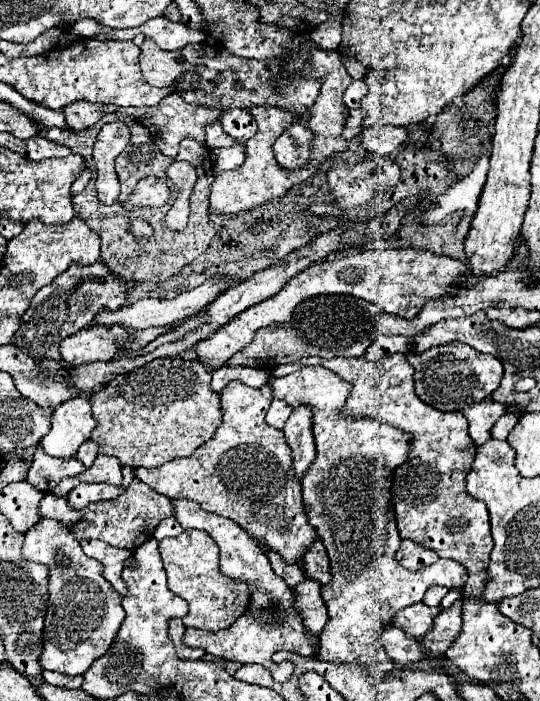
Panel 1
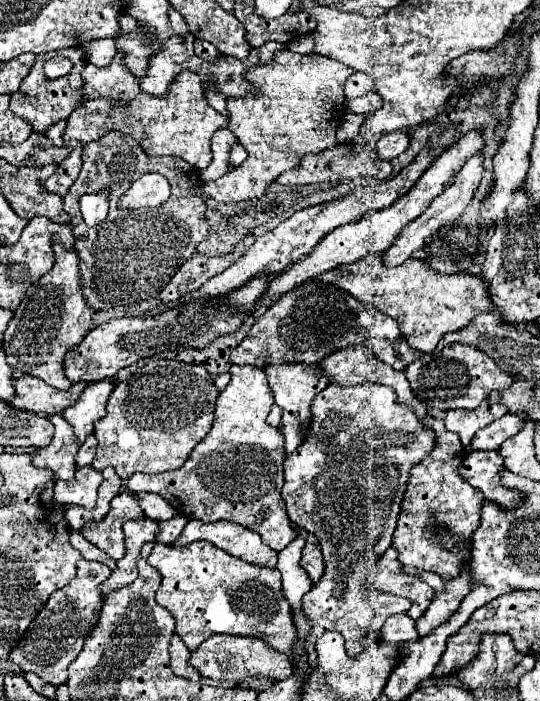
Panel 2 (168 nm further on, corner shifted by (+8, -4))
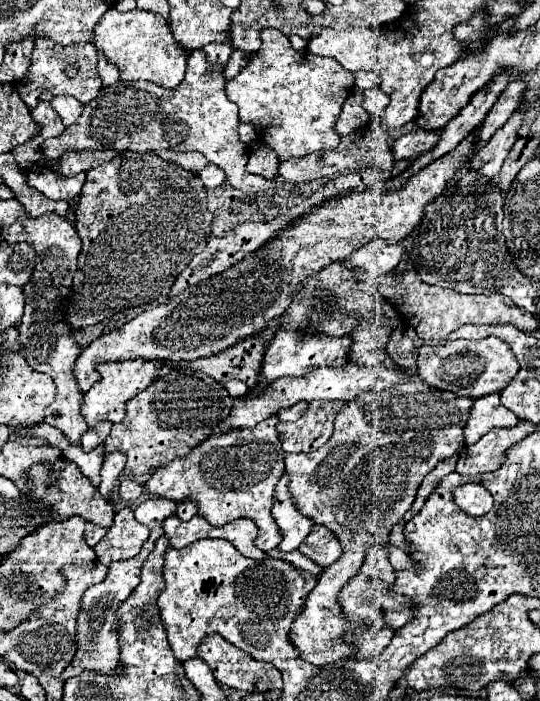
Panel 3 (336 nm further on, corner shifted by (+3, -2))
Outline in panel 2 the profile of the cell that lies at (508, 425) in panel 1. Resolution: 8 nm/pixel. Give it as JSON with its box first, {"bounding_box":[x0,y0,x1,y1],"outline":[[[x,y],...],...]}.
{"bounding_box":[466,414,524,454],"outline":[[[506,414],[500,420],[480,428],[480,432],[472,438],[472,448],[466,448],[470,454],[472,450],[498,450],[504,440],[516,436],[524,428],[524,420],[514,414]]]}

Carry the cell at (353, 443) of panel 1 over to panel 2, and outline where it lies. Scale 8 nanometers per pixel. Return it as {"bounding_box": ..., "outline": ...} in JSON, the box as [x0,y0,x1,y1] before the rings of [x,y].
{"bounding_box":[282,382,436,666],"outline":[[[370,382],[346,388],[330,384],[326,390],[316,394],[312,400],[310,430],[312,432],[300,444],[300,448],[296,448],[296,452],[288,454],[284,460],[282,500],[286,504],[290,522],[298,524],[318,538],[326,562],[324,576],[302,600],[304,616],[308,616],[308,622],[312,624],[312,632],[308,632],[308,644],[304,644],[304,648],[312,666],[316,666],[318,654],[314,644],[316,638],[326,630],[340,632],[344,636],[344,648],[348,656],[358,656],[370,644],[380,642],[380,630],[386,618],[406,612],[412,606],[408,598],[398,598],[386,592],[368,594],[364,590],[364,582],[368,580],[368,562],[376,562],[392,546],[392,534],[396,530],[410,468],[424,460],[428,452],[432,452],[436,438],[432,436],[430,428],[424,428],[424,424],[420,424],[416,412],[404,408],[404,404],[396,404],[396,392],[392,392],[392,388]]]}

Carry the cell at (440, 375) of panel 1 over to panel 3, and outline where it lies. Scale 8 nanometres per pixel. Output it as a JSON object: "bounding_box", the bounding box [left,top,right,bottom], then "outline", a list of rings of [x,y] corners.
{"bounding_box":[417,338,519,398],"outline":[[[483,338],[483,340],[453,340],[447,344],[433,344],[423,346],[417,356],[417,374],[423,382],[437,390],[453,392],[457,398],[481,398],[485,394],[501,392],[519,372],[519,364],[509,350],[509,346],[495,338]]]}

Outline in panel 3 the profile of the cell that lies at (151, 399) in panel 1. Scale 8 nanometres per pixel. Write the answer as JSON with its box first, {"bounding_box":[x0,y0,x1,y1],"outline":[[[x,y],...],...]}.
{"bounding_box":[105,368,233,476],"outline":[[[173,368],[169,370],[169,374],[159,374],[157,380],[153,380],[141,394],[137,394],[127,402],[125,420],[113,424],[111,434],[105,438],[105,454],[123,452],[127,456],[127,464],[123,470],[125,476],[139,476],[153,472],[157,468],[171,464],[175,458],[185,458],[195,446],[207,440],[217,430],[217,426],[229,416],[231,408],[233,408],[233,398],[225,390],[225,386],[213,380],[209,374],[201,370]]]}

